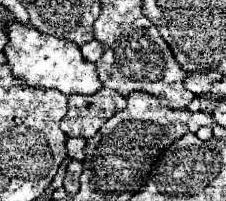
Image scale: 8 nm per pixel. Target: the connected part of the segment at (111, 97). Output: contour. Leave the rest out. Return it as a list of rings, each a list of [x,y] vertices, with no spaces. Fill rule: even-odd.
[[[111,88],[99,90],[93,96],[69,96],[67,114],[61,120],[61,130],[67,136],[95,136],[99,128],[125,106],[125,98]]]

